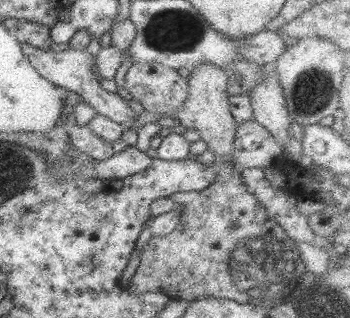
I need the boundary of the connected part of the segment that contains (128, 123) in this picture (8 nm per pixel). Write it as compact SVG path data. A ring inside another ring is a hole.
M19 43L23 55L37 74L43 77L47 82L61 87L67 93L72 95L78 94L81 102L87 103L93 107L95 114L105 116L120 124L124 129L129 129L135 122L135 113L127 105L126 101L119 97L117 93L105 91L99 82L93 79L91 75L91 62L94 62L94 56L89 54L85 47L82 50L67 49L64 51L39 50L28 44Z

